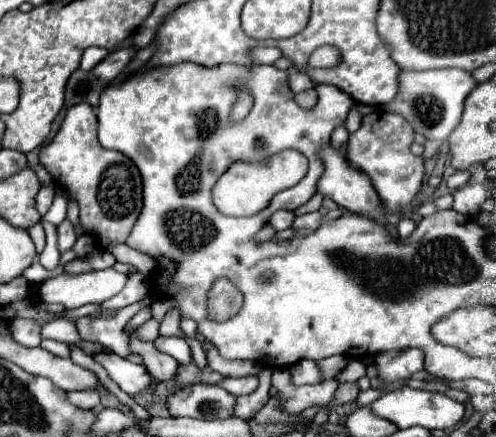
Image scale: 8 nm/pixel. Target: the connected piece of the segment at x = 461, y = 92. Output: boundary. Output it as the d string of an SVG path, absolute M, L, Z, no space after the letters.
M433 69L433 71L413 71L413 73L401 71L399 95L389 105L383 105L383 109L401 113L417 133L445 141L461 121L465 97L475 89L475 85L477 85L475 77L461 69Z

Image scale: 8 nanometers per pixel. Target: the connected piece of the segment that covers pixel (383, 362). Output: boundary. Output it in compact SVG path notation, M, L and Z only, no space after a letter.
M405 349L397 353L381 353L375 357L377 377L383 387L393 387L399 381L409 381L411 375L423 371L423 353L421 349Z

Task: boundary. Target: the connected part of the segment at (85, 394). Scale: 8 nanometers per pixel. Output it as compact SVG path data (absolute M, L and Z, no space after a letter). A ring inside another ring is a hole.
M75 391L75 393L67 393L67 401L83 411L93 411L101 407L101 399L97 391Z

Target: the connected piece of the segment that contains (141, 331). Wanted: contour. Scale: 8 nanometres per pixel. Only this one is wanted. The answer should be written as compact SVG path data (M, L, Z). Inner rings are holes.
M149 319L147 323L143 323L137 329L137 337L139 337L139 341L155 341L159 337L159 321Z

